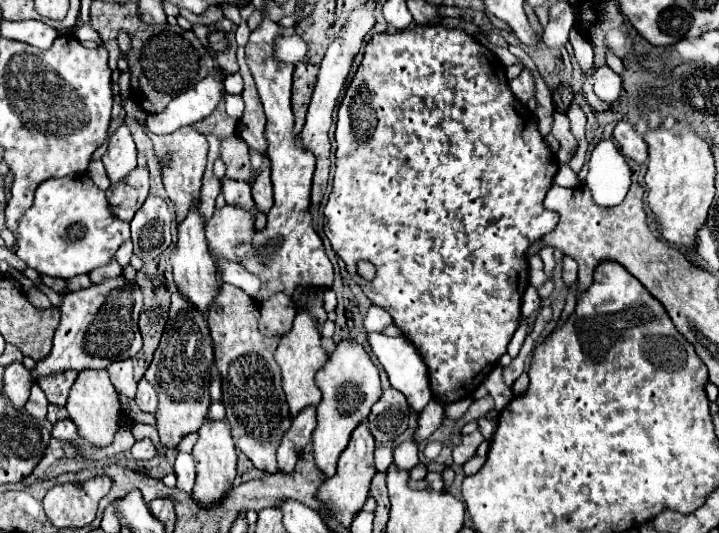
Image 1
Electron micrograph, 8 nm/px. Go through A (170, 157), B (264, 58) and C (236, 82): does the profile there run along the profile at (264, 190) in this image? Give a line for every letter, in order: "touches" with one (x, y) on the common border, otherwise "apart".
A: apart
B: touches (271, 183)
C: apart

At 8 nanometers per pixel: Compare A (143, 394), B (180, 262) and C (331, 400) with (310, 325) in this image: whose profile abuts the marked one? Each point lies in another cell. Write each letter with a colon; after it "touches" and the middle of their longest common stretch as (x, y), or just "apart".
A: apart
B: apart
C: touches (317, 384)

